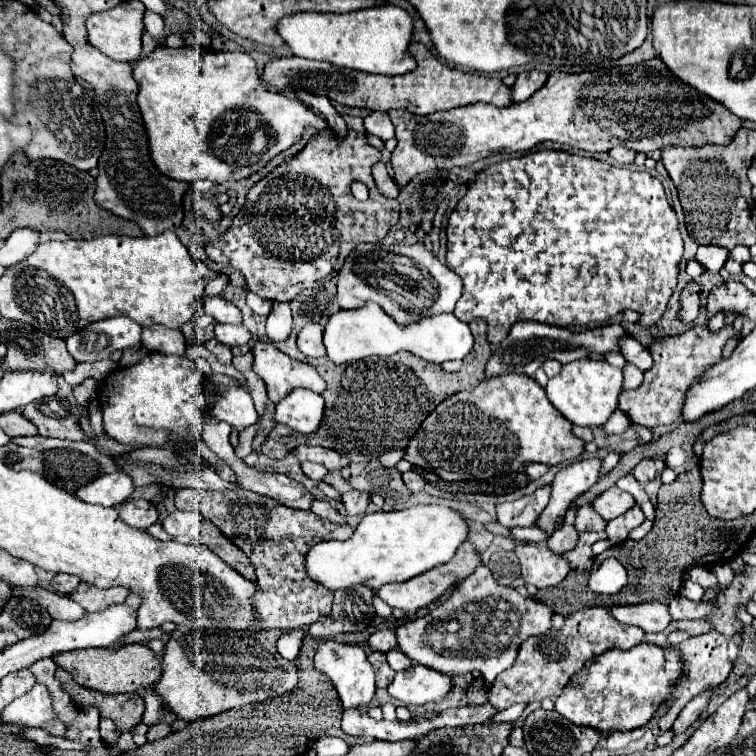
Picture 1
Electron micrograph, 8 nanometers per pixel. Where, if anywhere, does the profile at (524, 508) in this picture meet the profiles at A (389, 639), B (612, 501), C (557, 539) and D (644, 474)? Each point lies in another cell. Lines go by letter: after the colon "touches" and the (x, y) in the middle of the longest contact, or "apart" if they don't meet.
A: apart
B: apart
C: apart
D: apart

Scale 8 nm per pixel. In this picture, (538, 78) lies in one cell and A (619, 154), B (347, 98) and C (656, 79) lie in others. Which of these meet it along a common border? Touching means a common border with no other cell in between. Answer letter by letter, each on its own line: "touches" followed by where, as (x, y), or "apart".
A: apart
B: touches (511, 95)
C: touches (534, 93)

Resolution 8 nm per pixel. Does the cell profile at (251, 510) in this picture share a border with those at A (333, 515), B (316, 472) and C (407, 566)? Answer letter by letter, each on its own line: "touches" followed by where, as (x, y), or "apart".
A: touches (327, 519)
B: apart
C: touches (310, 549)

